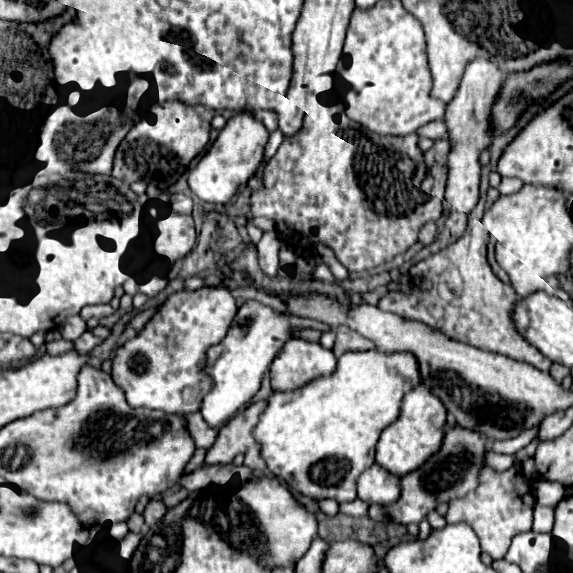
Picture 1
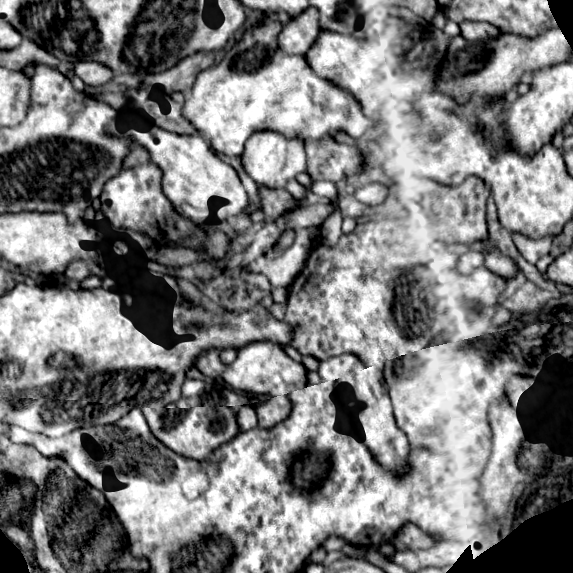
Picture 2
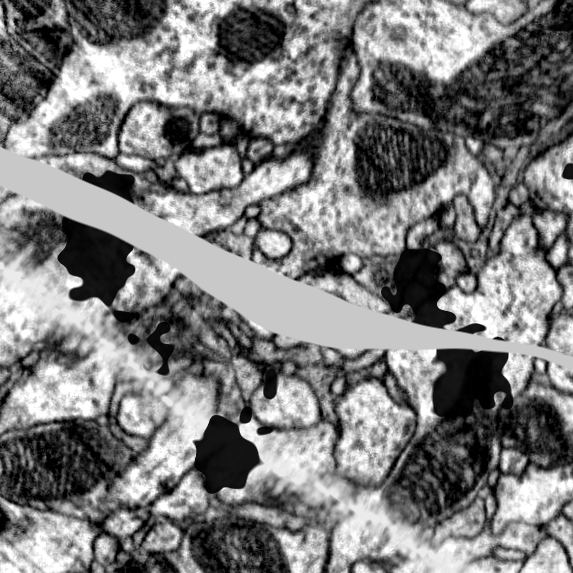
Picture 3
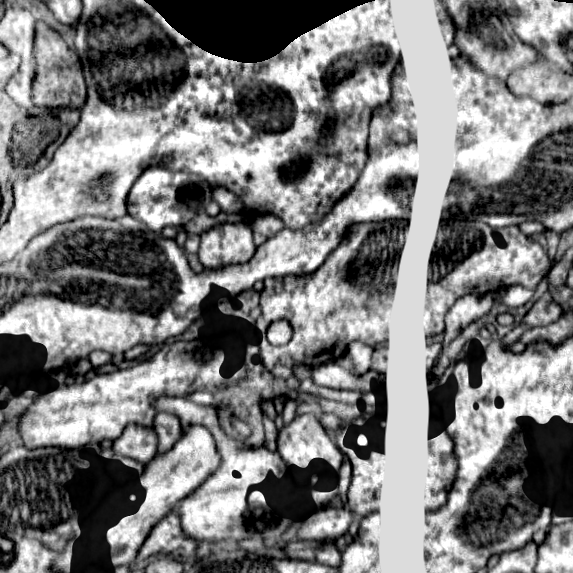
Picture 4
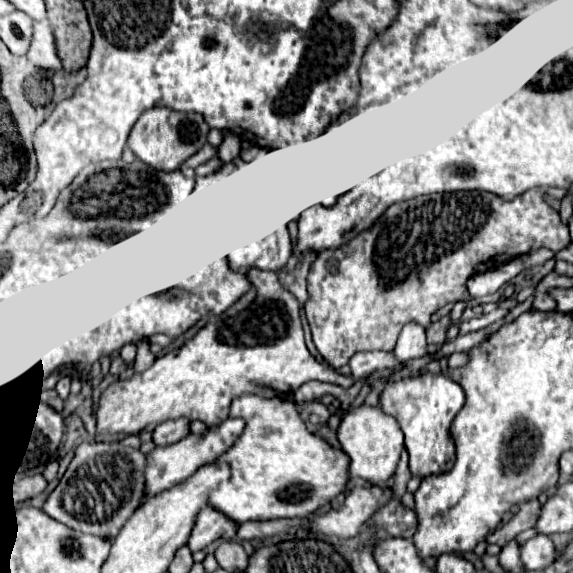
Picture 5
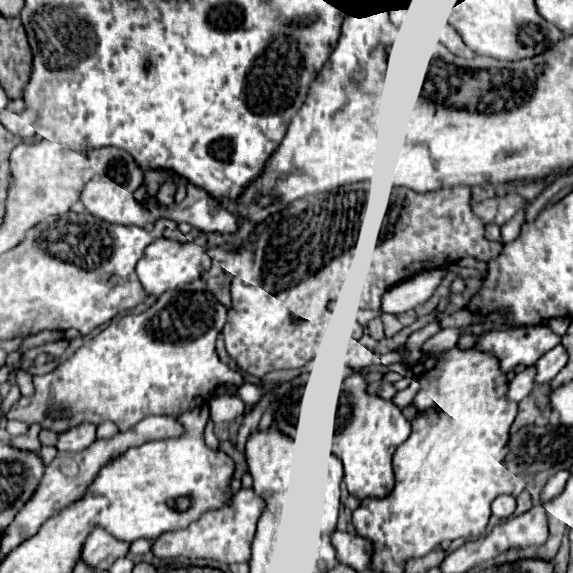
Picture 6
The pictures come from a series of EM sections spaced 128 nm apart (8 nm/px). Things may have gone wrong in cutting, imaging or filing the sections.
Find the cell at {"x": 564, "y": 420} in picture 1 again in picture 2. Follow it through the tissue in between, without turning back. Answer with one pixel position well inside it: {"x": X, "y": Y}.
{"x": 474, "y": 30}

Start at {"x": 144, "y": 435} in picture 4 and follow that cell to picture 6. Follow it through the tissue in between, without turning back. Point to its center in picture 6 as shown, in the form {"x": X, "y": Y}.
{"x": 79, "y": 439}

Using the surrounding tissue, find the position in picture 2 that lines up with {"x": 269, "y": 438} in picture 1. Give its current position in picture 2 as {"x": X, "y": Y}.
{"x": 219, "y": 110}

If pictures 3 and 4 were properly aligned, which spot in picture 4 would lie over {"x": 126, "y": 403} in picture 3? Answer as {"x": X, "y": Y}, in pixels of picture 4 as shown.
{"x": 131, "y": 423}

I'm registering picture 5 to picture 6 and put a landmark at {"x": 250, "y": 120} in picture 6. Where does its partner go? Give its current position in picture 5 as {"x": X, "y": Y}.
{"x": 317, "y": 84}

